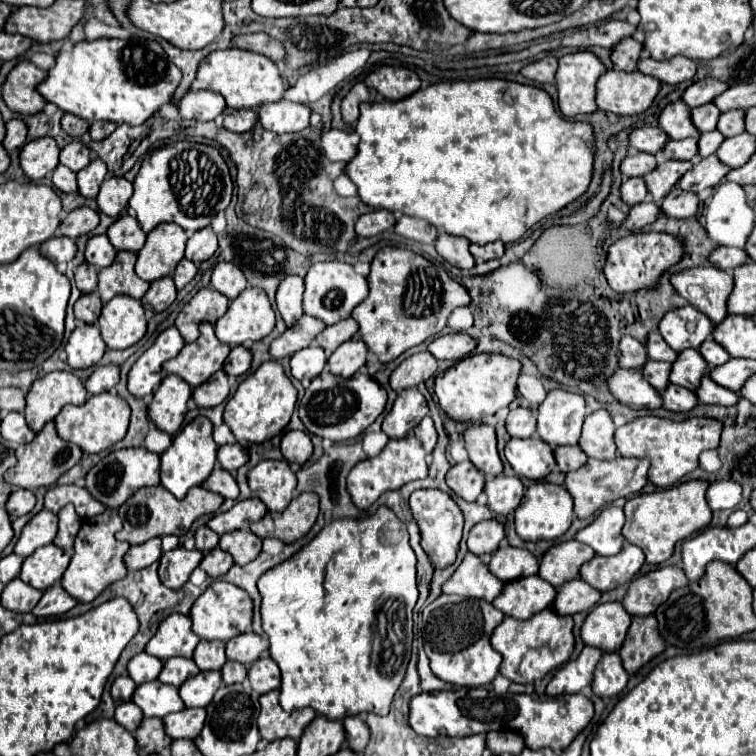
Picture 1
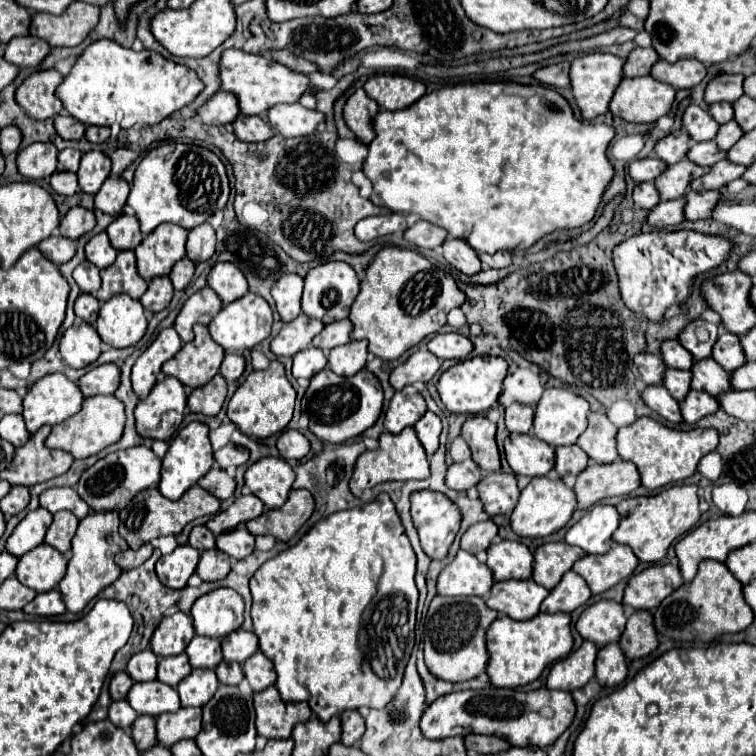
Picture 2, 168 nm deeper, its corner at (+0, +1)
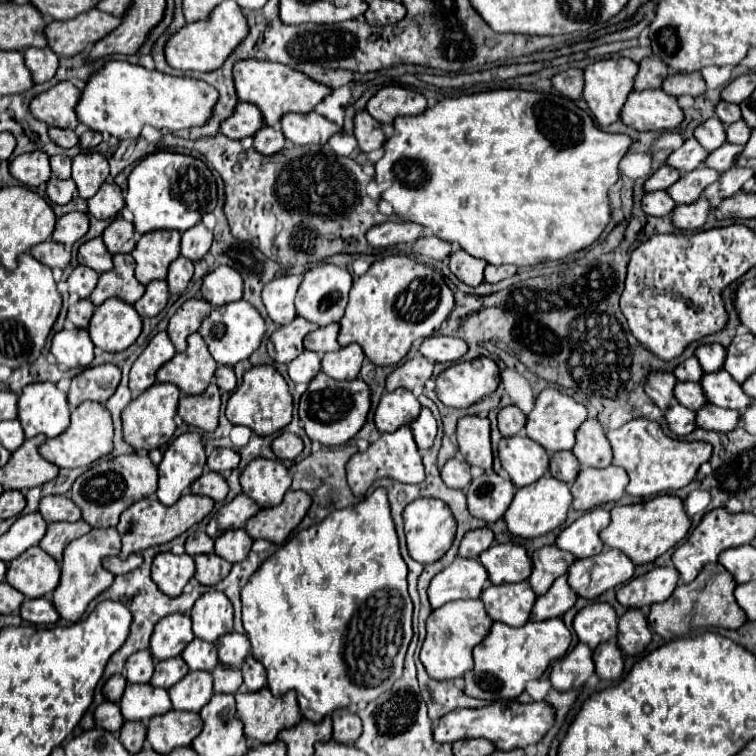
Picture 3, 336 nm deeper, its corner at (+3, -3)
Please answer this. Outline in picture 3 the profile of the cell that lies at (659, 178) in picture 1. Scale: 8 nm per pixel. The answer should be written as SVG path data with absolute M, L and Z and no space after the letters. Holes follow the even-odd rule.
M700 166L688 174L682 174L682 180L678 180L678 184L672 184L666 192L670 194L670 198L676 204L692 204L694 200L700 198L702 190L706 186L710 186L712 182L718 180L718 172L710 170L706 166Z

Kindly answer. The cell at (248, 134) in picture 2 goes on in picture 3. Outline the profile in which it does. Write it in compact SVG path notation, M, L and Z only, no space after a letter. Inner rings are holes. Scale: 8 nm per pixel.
M272 126L260 128L252 138L254 138L254 150L262 154L276 154L284 148L284 134L274 130Z

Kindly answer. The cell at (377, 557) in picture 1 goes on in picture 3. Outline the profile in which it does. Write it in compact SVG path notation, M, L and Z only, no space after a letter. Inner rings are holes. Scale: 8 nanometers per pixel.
M376 488L370 496L366 496L362 502L350 508L342 508L332 512L328 518L324 518L318 524L312 524L310 528L298 532L292 540L288 540L282 548L278 548L268 560L262 562L262 568L254 572L254 576L248 580L246 588L242 588L242 622L244 630L252 642L252 656L260 660L268 672L268 688L274 692L274 696L282 696L288 690L294 690L298 694L298 704L306 720L320 722L326 714L332 714L338 708L348 708L350 704L358 702L372 702L382 692L390 690L392 684L402 676L404 668L404 656L408 650L408 644L412 640L412 600L408 596L408 584L406 584L406 562L400 556L398 548L398 536L394 530L394 522L390 516L390 504L384 488Z

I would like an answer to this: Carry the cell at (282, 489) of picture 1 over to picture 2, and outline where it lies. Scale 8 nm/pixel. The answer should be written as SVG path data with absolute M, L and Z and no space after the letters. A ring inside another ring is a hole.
M261 458L245 472L245 484L267 508L279 508L285 504L293 480L295 472L283 458Z

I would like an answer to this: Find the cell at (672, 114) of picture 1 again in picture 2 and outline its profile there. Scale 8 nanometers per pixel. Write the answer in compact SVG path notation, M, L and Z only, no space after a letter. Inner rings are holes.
M699 106L687 108L687 112L683 114L683 126L689 130L689 136L693 142L715 140L719 132L719 124L715 122L715 118L709 112L701 110Z

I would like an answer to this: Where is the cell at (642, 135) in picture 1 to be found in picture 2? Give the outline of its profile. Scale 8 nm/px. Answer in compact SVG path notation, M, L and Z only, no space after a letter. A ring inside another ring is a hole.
M677 130L677 132L665 136L663 140L659 140L659 144L655 148L655 154L661 160L665 160L667 164L677 164L687 156L687 152L691 148L689 140L691 138L689 138L689 134L685 130Z

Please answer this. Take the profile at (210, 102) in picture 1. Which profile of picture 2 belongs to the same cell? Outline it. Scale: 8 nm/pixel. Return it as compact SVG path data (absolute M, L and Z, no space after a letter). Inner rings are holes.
M219 92L217 96L213 96L213 100L209 100L209 104L205 104L205 108L199 108L197 118L203 124L231 124L235 122L235 118L241 114L239 110L239 100L237 96L233 96L231 92Z

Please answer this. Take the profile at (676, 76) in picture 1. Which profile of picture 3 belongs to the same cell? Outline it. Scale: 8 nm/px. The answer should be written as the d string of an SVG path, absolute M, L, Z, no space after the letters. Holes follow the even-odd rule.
M690 72L690 74L670 74L664 82L662 82L662 90L672 94L672 96L680 96L680 94L692 94L692 96L700 96L706 90L706 82L702 78L700 72Z

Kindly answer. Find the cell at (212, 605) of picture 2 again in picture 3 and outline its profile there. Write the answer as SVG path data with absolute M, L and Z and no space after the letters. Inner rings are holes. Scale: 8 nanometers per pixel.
M206 592L196 600L192 612L192 630L196 638L216 642L220 636L232 630L234 624L234 608L222 592Z

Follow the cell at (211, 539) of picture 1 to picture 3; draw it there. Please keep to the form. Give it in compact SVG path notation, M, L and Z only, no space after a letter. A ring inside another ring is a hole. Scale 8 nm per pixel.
M202 530L192 532L192 534L186 538L186 554L190 554L190 556L208 554L212 548L214 548L214 540L212 540L206 532L202 532Z

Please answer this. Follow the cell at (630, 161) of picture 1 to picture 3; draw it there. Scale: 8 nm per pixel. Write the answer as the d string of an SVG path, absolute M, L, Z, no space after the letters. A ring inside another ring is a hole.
M664 164L664 166L660 166L660 168L658 168L658 170L644 182L644 190L646 190L646 192L666 190L666 188L672 186L678 178L680 178L680 172Z

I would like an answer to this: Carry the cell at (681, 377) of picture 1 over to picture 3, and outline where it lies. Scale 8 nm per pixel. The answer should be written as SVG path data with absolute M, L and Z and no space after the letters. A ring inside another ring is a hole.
M726 370L702 374L700 386L706 392L708 402L712 402L716 406L742 410L742 408L752 404L752 398L742 392L740 384Z

